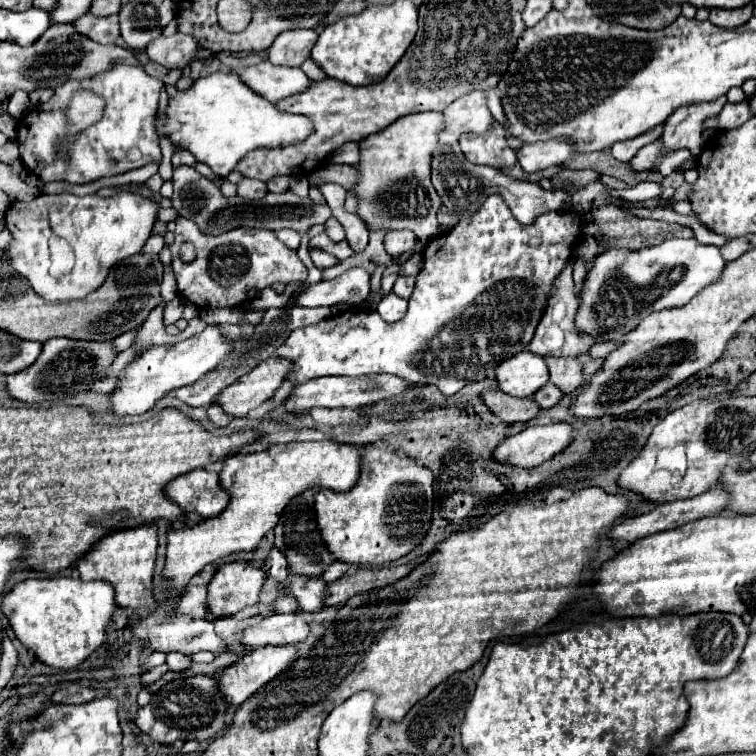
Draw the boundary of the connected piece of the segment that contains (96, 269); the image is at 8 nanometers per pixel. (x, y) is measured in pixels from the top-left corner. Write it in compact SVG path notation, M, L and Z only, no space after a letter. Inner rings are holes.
M120 191L112 197L100 197L100 195L84 195L76 197L70 193L60 193L60 195L38 195L36 199L24 203L16 201L8 207L6 211L6 227L12 233L12 243L8 245L6 253L12 261L12 267L30 281L32 289L48 301L68 301L68 299L82 299L94 289L98 289L98 283L104 283L110 267L124 257L132 257L142 251L144 243L152 235L152 227L156 223L158 215L158 205L142 195ZM60 239L58 243L66 243L70 251L74 253L74 265L66 275L60 275L60 267L54 263L56 257L50 253L50 243Z

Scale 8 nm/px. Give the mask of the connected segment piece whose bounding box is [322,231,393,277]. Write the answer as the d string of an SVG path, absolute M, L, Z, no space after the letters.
M372 231L372 233L370 233L368 247L366 247L362 253L356 253L356 255L352 255L350 259L340 261L338 265L334 265L334 267L330 267L330 269L324 269L324 271L322 271L322 277L336 277L336 275L340 275L340 273L344 273L346 269L356 267L356 265L358 265L358 267L362 265L362 267L368 269L370 273L374 271L374 267L376 267L378 263L390 265L390 263L393 263L393 259L390 259L390 255L384 251L382 241L384 241L384 231Z

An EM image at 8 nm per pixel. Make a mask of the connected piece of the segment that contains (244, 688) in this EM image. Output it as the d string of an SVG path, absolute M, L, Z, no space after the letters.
M268 645L268 647L258 647L258 649L252 649L252 651L246 651L244 657L238 663L230 665L228 669L224 669L218 675L220 689L224 691L224 697L226 697L228 703L242 705L260 687L264 687L266 683L276 679L276 675L280 675L280 671L284 671L284 667L290 667L296 659L298 659L298 649L294 645L282 645L282 647Z

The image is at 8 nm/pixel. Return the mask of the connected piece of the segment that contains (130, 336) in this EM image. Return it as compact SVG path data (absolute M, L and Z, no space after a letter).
M140 328L126 332L114 338L113 343L114 346L116 347L116 350L118 352L123 352L124 350L128 349L132 345L139 329Z

